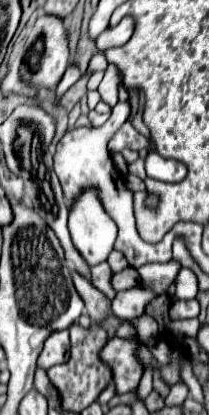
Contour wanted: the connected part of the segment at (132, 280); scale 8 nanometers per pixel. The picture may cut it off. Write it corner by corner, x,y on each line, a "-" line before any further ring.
124,269
122,273
114,273
112,275
112,287
116,289
116,291
120,291
120,289
130,289
130,287
136,287
136,285
140,285
140,287
144,287
144,283
140,281
140,277
138,277
138,271
136,269

